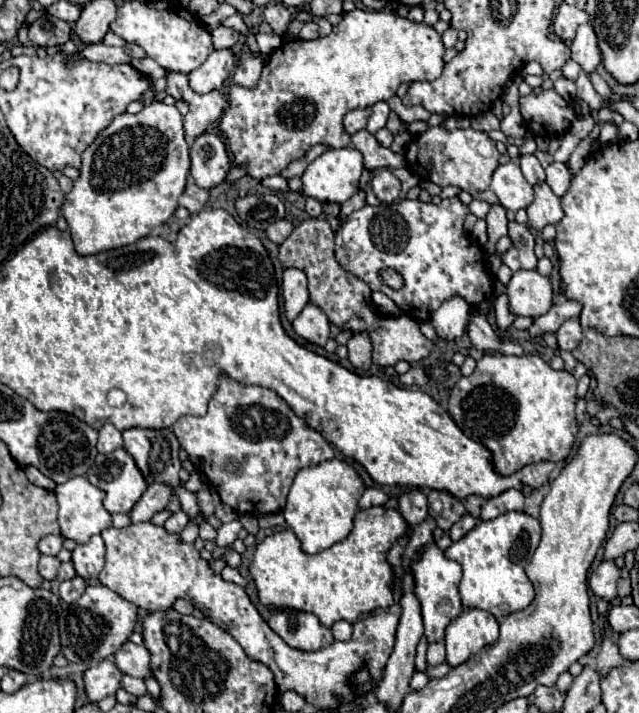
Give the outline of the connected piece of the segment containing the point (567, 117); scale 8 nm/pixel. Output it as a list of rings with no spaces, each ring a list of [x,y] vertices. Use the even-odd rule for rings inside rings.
[[[554,89],[522,97],[520,113],[526,121],[526,127],[534,135],[542,137],[558,135],[560,129],[570,129],[570,125],[576,121],[572,105],[564,101]]]

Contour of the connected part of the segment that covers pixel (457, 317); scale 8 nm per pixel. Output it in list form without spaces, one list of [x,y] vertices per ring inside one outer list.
[[[454,295],[454,297],[446,299],[432,313],[432,325],[434,325],[440,339],[452,341],[466,331],[470,315],[472,315],[472,309],[466,303],[466,299],[460,295]]]

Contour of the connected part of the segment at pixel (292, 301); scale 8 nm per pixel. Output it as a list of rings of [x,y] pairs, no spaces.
[[[296,267],[284,269],[282,297],[284,297],[286,317],[292,321],[294,317],[298,317],[298,313],[304,309],[306,301],[310,299],[310,295],[308,295],[308,279],[306,279],[306,273],[302,269],[296,269]]]

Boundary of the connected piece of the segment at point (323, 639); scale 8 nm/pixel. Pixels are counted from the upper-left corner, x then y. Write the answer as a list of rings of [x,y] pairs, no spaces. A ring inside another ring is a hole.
[[[292,609],[276,611],[270,615],[268,625],[284,643],[294,649],[318,651],[334,643],[330,629],[320,625],[318,617],[312,613],[300,613]]]

